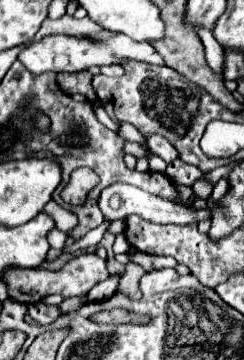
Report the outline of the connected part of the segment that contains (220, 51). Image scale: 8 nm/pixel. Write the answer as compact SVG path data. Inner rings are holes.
M200 28L198 36L200 36L200 40L202 40L204 48L206 48L206 62L208 62L208 66L216 74L224 74L224 48L214 40L214 36L212 36L210 30Z

